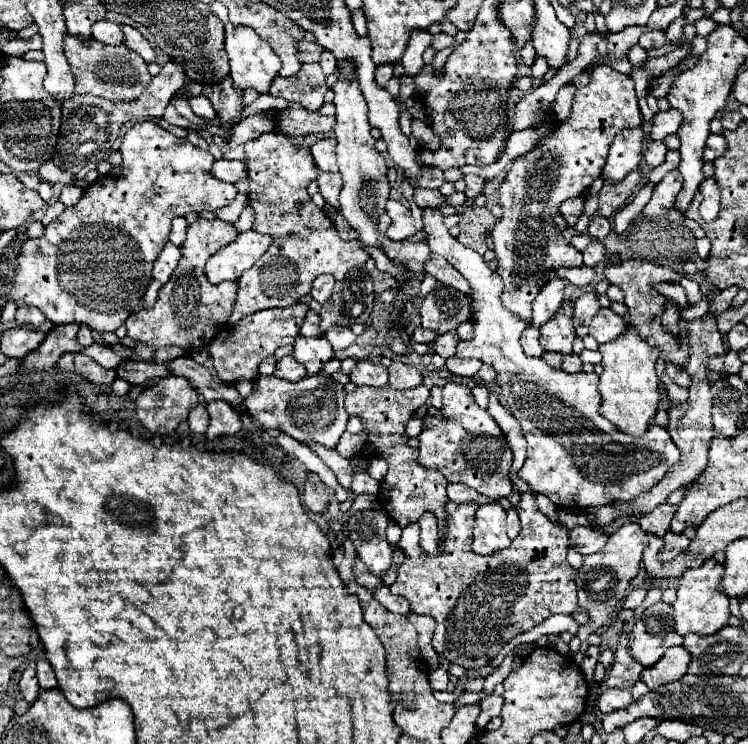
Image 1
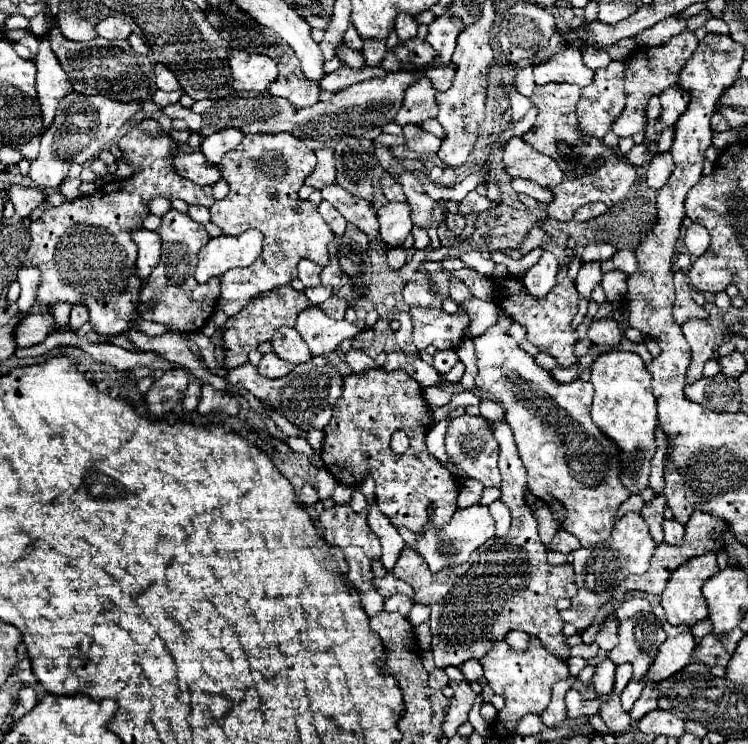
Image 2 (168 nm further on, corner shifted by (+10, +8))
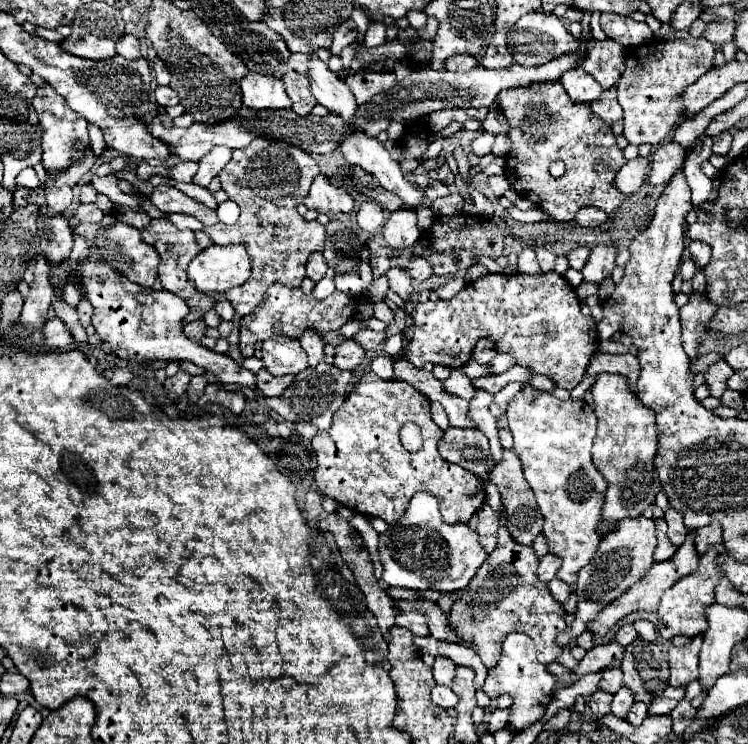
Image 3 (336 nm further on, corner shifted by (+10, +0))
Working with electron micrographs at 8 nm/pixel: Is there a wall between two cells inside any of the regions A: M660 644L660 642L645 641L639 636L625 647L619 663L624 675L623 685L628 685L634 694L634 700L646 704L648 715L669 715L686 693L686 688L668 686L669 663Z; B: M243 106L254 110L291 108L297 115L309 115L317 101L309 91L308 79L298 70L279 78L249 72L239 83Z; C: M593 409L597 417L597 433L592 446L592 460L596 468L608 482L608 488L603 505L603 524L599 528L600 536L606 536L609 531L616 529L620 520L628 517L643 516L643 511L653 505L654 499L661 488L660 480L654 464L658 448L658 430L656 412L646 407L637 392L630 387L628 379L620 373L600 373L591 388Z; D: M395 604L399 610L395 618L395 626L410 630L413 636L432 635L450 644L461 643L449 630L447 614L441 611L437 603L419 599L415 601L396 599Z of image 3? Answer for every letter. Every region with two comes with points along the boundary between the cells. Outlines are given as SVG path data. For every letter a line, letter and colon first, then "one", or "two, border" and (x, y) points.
A: two, border (667, 686), (656, 695), (646, 705)
B: two, border (281, 77), (285, 92), (291, 100), (291, 107)
C: one
D: two, border (399, 612), (416, 610), (425, 619), (430, 634)

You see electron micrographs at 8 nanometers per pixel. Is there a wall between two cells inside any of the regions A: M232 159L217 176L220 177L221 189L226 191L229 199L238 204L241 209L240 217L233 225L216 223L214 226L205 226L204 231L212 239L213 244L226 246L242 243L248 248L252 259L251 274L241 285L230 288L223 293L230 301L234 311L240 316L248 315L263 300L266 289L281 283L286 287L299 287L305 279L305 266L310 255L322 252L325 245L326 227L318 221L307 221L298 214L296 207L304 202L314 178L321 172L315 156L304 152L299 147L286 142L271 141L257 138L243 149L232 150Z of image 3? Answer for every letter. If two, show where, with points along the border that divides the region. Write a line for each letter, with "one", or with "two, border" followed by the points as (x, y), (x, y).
A: one

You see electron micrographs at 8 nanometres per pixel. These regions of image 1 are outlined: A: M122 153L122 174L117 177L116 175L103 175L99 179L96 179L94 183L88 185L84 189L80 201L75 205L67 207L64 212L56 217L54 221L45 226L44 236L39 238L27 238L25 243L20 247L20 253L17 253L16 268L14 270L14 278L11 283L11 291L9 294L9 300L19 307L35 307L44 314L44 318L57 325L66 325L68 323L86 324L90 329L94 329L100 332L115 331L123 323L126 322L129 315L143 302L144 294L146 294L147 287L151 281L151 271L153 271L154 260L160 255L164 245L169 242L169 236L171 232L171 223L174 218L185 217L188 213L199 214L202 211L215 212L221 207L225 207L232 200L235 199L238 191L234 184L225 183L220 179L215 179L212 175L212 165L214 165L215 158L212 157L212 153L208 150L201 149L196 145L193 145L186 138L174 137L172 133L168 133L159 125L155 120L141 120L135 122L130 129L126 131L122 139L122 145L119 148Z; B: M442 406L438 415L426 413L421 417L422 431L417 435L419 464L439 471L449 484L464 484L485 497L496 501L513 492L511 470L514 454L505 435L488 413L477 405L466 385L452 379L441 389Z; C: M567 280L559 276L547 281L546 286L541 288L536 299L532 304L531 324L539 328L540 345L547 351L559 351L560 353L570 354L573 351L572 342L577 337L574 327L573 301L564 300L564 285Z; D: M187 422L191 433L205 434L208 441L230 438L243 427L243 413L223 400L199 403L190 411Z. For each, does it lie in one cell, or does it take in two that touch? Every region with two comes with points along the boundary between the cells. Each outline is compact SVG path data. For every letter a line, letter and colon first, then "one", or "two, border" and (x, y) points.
A: one
B: one
C: two, border (565, 301), (548, 321), (538, 327)
D: two, border (204, 403), (208, 413), (208, 424), (205, 434)

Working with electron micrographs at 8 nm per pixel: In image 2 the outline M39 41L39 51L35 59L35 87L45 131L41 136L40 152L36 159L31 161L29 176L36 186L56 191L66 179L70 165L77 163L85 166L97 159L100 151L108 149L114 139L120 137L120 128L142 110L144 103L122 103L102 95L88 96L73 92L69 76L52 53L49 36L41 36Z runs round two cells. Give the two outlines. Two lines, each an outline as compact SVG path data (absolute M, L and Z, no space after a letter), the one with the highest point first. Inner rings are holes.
M49 36L39 38L39 51L35 59L37 67L36 91L42 114L44 130L54 121L59 103L73 92L73 87L65 69L50 48Z
M72 92L60 103L54 121L45 129L40 142L40 152L31 161L29 176L42 189L58 190L75 163L89 165L97 159L100 151L108 149L114 139L120 137L120 128L126 125L134 114L142 110L143 102L122 103L102 95L84 95Z

